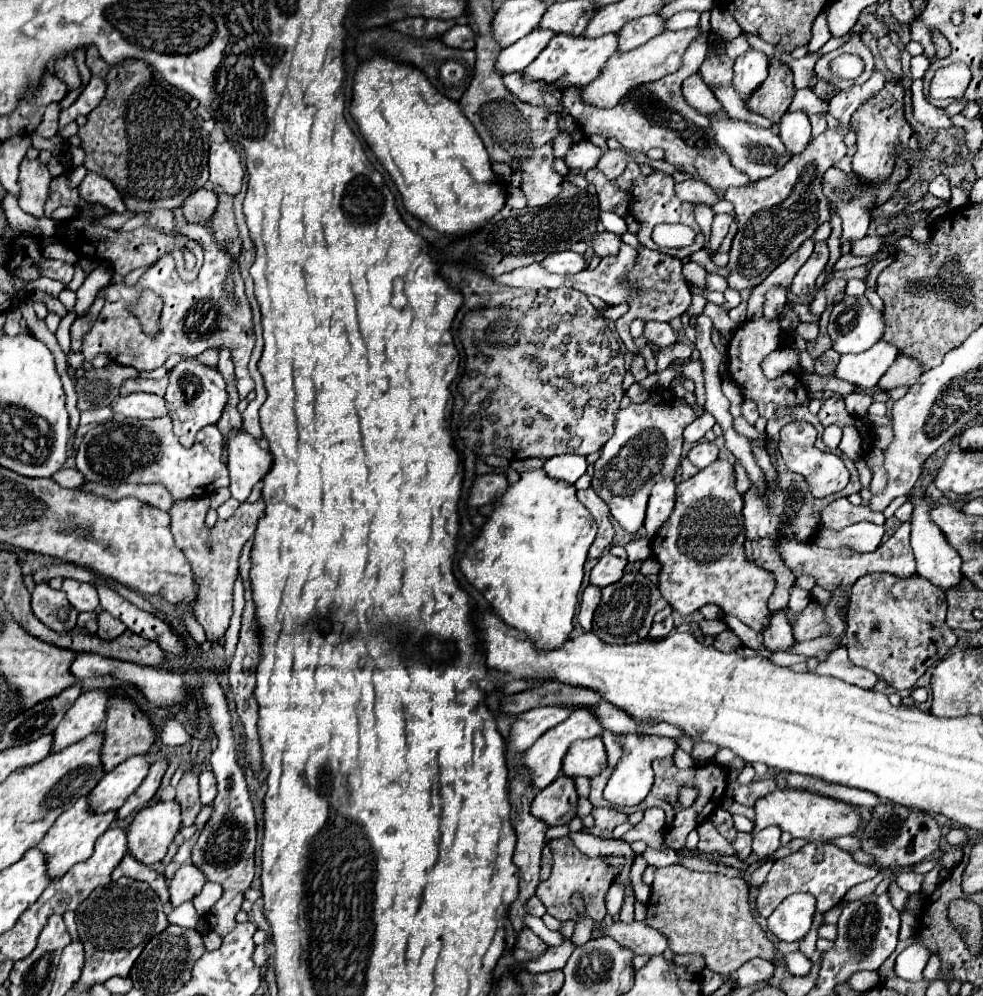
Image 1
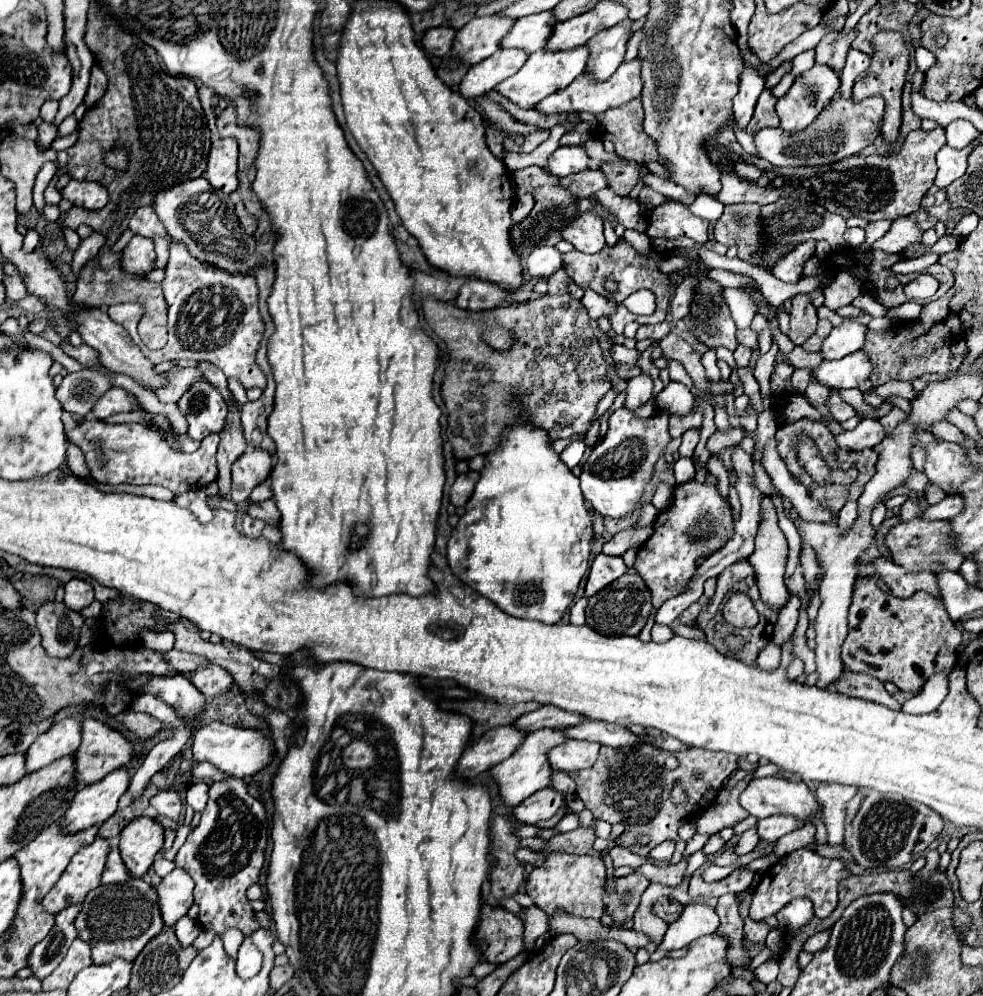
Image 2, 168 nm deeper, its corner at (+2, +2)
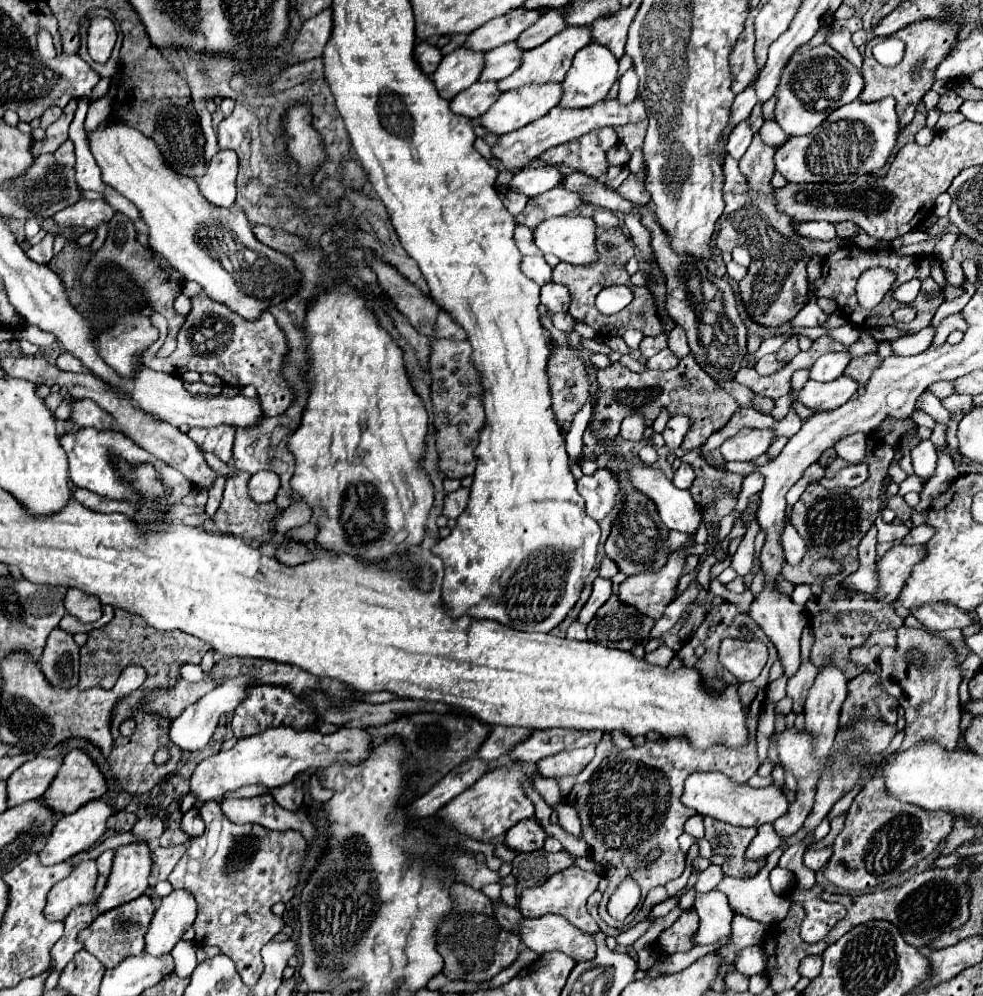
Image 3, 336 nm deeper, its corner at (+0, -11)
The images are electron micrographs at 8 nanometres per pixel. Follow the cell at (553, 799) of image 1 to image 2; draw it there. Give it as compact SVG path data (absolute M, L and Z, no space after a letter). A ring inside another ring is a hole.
M552 786L534 792L530 798L520 802L514 810L514 818L522 824L538 828L554 828L566 816L566 800L562 792Z

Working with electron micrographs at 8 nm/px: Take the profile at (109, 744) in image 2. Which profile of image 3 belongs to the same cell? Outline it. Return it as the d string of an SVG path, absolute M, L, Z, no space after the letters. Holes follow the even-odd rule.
M72 749L64 757L60 771L40 799L56 815L68 815L78 811L88 801L100 799L104 793L106 781L100 769L84 751Z

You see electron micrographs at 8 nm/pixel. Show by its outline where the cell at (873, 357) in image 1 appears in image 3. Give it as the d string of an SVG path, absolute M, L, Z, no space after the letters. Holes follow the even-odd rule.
M838 377L828 383L816 383L806 381L806 385L796 395L796 401L808 407L810 411L832 411L840 405L844 405L854 393L858 391L858 381L852 377Z

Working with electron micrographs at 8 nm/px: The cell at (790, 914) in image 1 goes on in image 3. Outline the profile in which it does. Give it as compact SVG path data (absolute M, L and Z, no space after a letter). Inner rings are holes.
M760 945L742 949L734 961L736 969L746 977L762 973L766 968L766 957Z

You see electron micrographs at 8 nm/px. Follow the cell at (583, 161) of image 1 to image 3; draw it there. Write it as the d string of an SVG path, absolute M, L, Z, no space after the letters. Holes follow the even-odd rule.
M538 167L538 169L522 169L516 173L510 181L510 191L522 193L526 197L540 195L552 187L558 187L562 181L562 173L558 169L550 167Z

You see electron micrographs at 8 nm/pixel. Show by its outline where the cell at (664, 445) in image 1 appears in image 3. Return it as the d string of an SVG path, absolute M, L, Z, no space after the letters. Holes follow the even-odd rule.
M598 469L592 475L584 475L576 483L578 483L578 493L586 499L586 509L588 509L586 513L592 519L602 521L614 509L616 497L620 495L620 487L614 473L608 469Z

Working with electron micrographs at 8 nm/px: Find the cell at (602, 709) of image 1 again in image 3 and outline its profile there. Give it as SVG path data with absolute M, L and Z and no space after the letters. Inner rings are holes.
M492 727L476 755L484 761L502 759L510 751L510 747L514 747L514 743L518 741L524 741L528 733L530 733L528 729L518 729L518 727Z

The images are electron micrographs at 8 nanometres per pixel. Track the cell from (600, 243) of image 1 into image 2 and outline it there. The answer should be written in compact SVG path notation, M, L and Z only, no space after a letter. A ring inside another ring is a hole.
M592 212L582 214L568 228L564 228L564 240L572 242L574 248L580 252L586 254L600 252L606 246L602 234L602 220Z

